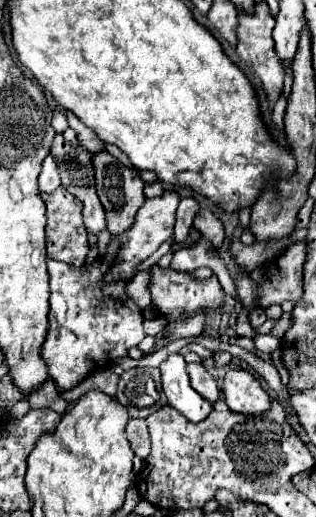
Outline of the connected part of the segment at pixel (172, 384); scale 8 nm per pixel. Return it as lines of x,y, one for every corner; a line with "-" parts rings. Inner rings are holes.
170,355
160,365
160,373
168,405
178,409
188,421
202,421
212,411
212,405
190,385
186,361
182,355

